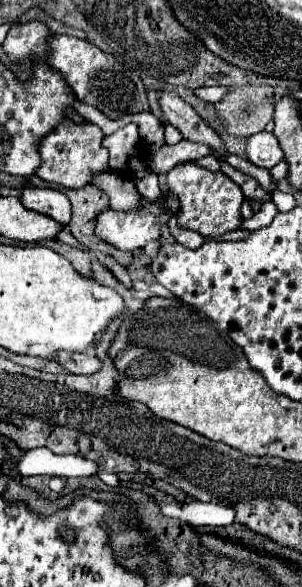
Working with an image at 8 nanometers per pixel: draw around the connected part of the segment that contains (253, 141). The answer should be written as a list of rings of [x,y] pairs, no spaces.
[[[273,132],[253,134],[247,142],[247,156],[255,166],[271,170],[277,162],[283,160],[283,150]]]

